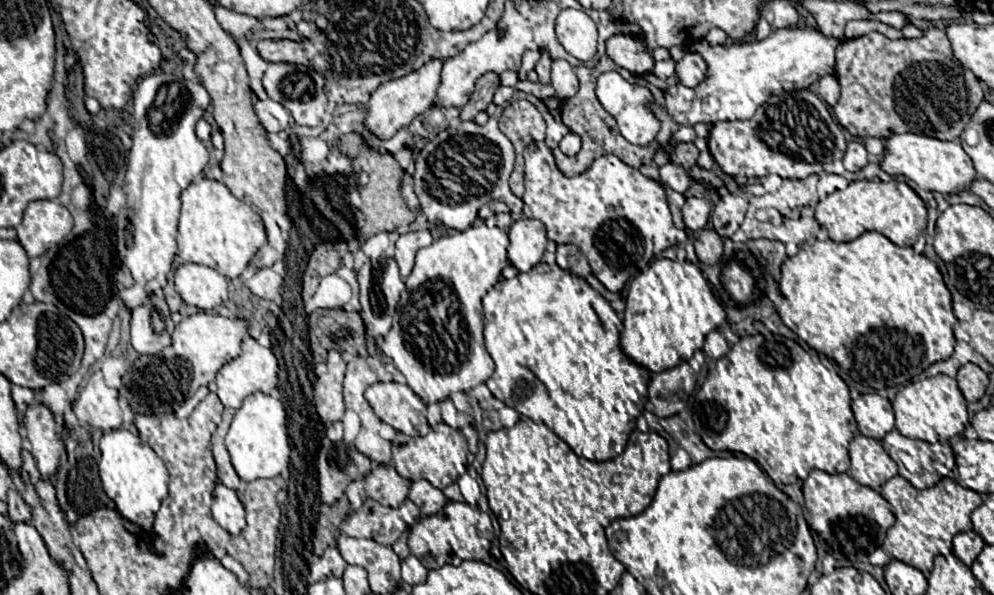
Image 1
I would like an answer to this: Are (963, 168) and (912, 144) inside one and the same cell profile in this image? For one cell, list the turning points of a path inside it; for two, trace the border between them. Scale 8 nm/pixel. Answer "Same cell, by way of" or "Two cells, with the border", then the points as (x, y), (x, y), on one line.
Same cell, by way of (939, 153)

